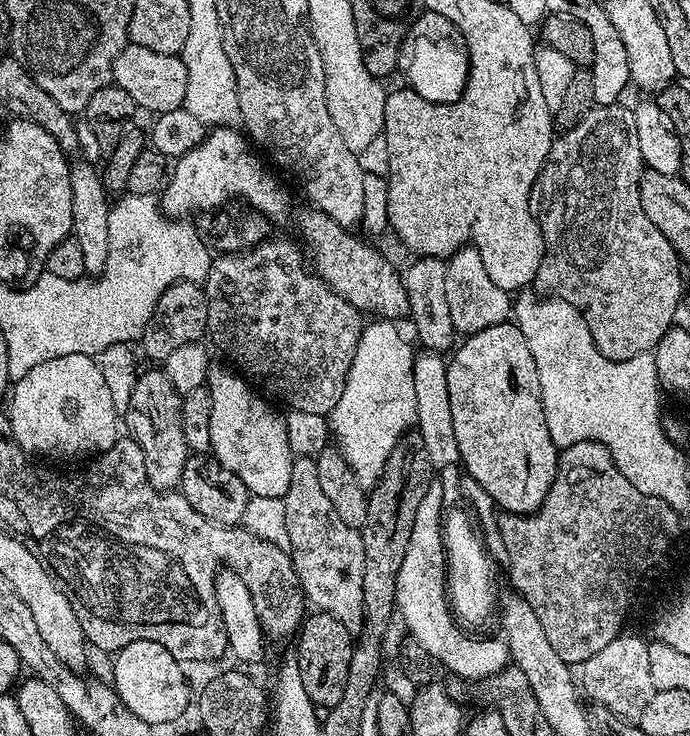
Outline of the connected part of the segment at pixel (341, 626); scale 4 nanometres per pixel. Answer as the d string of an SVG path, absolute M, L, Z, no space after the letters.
M319 610L305 615L300 626L298 639L295 641L296 653L294 659L298 666L298 674L302 674L302 687L306 694L310 694L310 702L317 709L327 710L334 706L334 702L342 699L346 690L346 682L350 678L350 654L354 643L352 632L345 621L334 618L329 612Z

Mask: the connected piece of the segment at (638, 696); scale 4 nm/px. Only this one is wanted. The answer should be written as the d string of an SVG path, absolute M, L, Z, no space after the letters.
M616 636L614 642L610 642L610 646L598 650L594 658L579 665L578 684L583 695L589 701L592 699L594 703L602 704L616 716L638 718L642 710L646 710L646 702L650 702L652 695L657 692L650 678L648 645L649 641L640 636Z

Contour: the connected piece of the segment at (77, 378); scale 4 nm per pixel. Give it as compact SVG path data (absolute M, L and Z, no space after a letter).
M62 354L58 358L50 358L46 362L42 362L42 366L34 366L34 370L30 370L22 379L15 381L10 388L10 401L12 400L12 432L11 439L16 441L16 445L24 452L40 456L88 456L99 454L110 450L110 446L114 446L114 442L118 438L116 432L116 420L118 424L118 413L114 410L114 401L110 398L110 390L106 387L105 380L102 379L102 370L99 363L93 357L86 354Z

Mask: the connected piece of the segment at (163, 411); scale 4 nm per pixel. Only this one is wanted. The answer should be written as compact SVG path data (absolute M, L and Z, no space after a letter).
M162 370L156 372L141 371L136 377L134 394L130 394L130 406L123 413L122 420L128 423L131 439L138 442L142 450L142 458L146 466L146 478L150 478L150 486L154 486L159 492L171 492L179 489L182 470L189 458L186 438L182 434L182 396L174 390L170 378Z

